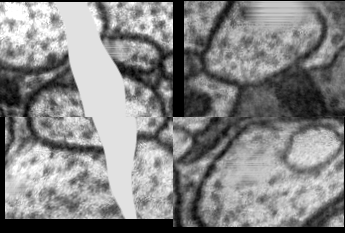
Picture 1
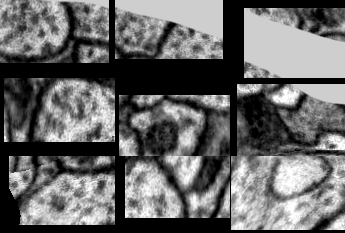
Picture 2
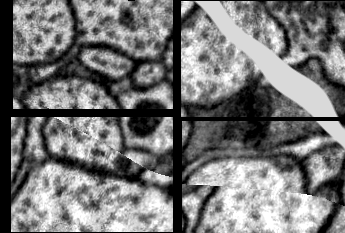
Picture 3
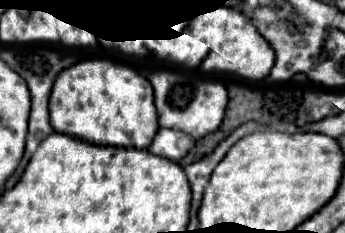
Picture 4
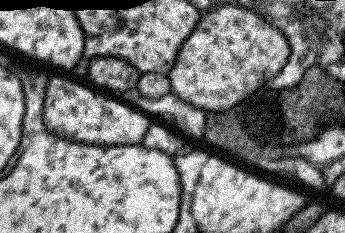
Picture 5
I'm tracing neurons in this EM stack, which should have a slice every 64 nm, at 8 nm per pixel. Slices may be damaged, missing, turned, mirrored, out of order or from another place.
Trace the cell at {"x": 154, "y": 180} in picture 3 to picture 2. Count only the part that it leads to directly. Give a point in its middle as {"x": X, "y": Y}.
{"x": 183, "y": 163}

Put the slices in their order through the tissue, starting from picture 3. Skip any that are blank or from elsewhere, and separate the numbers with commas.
3, 4, 5, 1, 2

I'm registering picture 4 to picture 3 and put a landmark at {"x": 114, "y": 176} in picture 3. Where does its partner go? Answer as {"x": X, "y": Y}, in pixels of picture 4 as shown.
{"x": 120, "y": 148}

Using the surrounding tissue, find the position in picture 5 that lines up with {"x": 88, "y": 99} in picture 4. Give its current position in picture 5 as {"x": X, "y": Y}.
{"x": 77, "y": 102}

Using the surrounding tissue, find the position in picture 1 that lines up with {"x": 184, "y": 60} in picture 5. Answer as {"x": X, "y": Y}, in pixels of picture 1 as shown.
{"x": 219, "y": 38}

